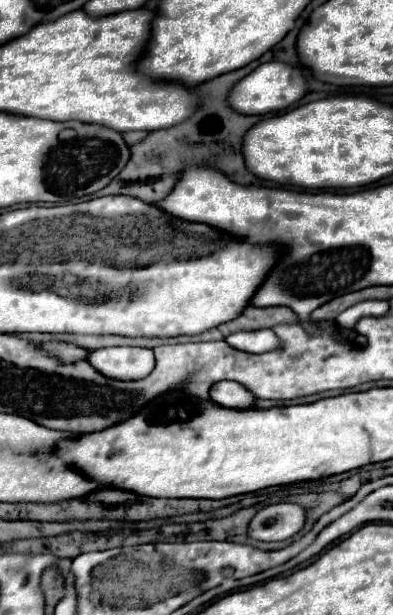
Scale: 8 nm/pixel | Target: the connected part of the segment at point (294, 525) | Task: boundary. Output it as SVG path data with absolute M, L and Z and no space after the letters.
M293 503L263 507L249 523L247 535L257 541L283 541L293 537L305 523L305 511Z

